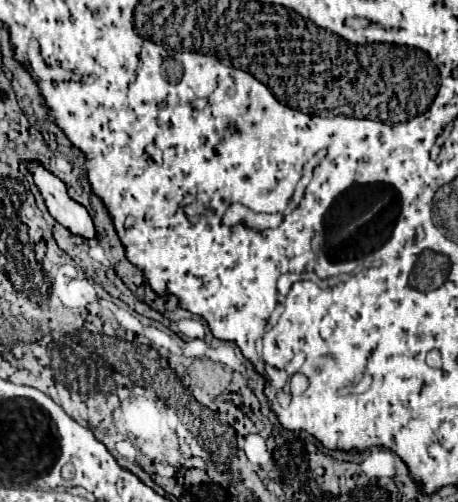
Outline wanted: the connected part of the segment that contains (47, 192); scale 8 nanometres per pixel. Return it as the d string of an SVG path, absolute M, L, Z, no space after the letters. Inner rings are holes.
M26 161L24 165L26 165L28 173L32 175L34 185L38 187L48 213L60 225L70 229L74 235L94 239L96 229L94 229L92 217L88 215L88 211L82 205L78 205L76 201L72 201L68 197L66 185L58 177L54 177L50 171L46 171L38 161Z

